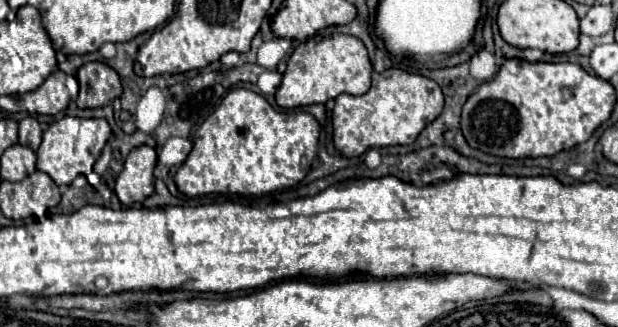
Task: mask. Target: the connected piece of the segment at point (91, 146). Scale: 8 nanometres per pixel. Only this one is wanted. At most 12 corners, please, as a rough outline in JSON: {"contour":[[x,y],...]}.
{"contour":[[63,116],[43,134],[37,170],[57,186],[87,176],[111,128]]}

